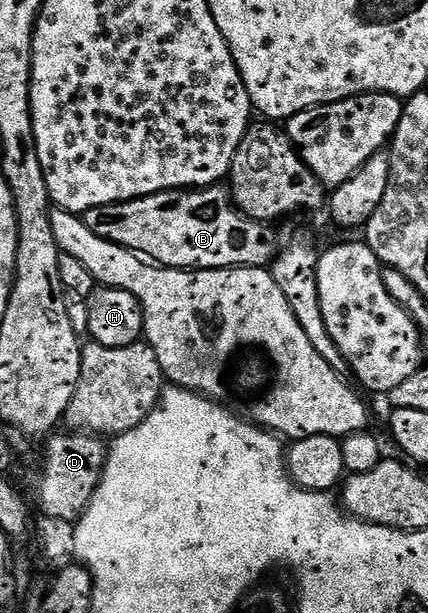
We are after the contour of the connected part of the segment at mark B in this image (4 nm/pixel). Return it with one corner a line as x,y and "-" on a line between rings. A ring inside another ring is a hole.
220,183
198,189
168,189
133,201
94,207
82,216
94,235
118,243
165,269
268,267
278,252
272,230
275,228
263,221
251,221
236,208
231,192

